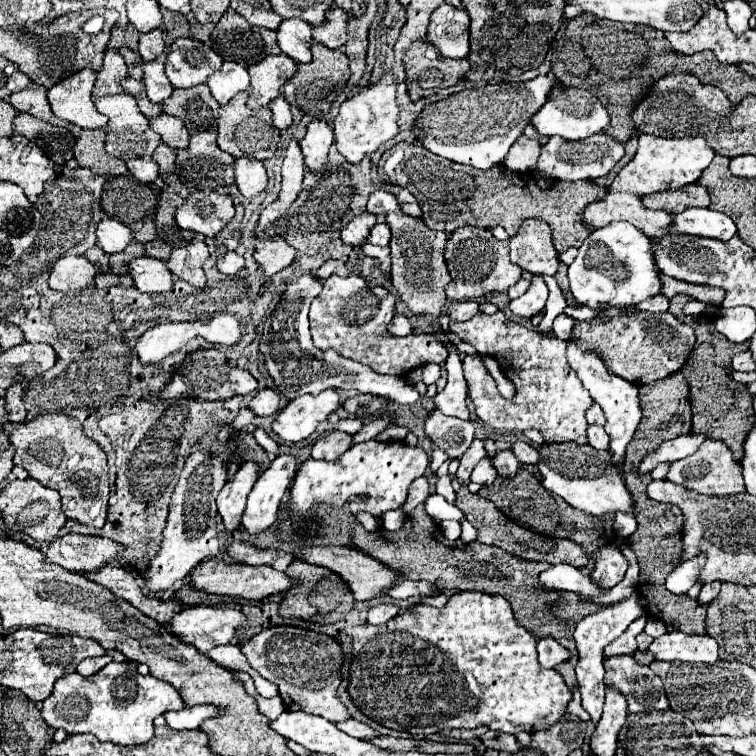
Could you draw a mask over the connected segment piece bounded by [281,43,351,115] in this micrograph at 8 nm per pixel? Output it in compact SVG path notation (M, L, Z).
M313 43L311 45L311 53L313 53L313 59L311 63L307 65L297 65L297 73L293 75L291 81L287 81L283 85L283 97L287 99L289 105L293 107L299 107L305 115L307 113L327 113L329 111L329 97L337 97L343 89L345 89L345 81L351 77L351 71L349 71L349 59L343 51L339 49L329 49L325 45L319 45L319 43Z

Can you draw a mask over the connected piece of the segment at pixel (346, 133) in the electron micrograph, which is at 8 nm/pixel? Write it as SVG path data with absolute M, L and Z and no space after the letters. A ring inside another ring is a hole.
M385 73L377 81L377 85L367 85L359 93L355 93L353 97L341 103L339 115L333 119L335 145L349 163L359 163L365 155L371 155L383 143L387 143L399 133L397 129L399 107L395 101L395 89L397 89L397 79L391 73Z

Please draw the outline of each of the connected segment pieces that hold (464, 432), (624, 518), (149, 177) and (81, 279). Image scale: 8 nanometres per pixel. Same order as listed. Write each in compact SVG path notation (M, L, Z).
M433 411L425 421L425 433L437 447L457 447L457 443L473 441L473 423L455 417L445 417L441 411Z
M619 511L619 515L615 515L615 533L617 533L617 537L627 539L635 529L637 529L635 514Z
M143 157L141 159L127 159L125 165L127 165L129 173L135 179L139 179L141 183L153 183L159 175L159 167L153 159L143 159Z
M65 255L59 257L51 271L49 271L49 281L47 285L53 291L81 291L87 287L93 287L93 277L95 277L97 269L95 265L91 265L83 255Z

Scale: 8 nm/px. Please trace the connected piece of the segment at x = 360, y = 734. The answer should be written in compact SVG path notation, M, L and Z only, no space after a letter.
M355 719L339 721L337 727L341 727L343 733L347 733L347 735L351 735L351 737L357 737L357 739L363 739L363 737L375 737L375 735L377 735L369 725L359 723L359 721L355 721Z

